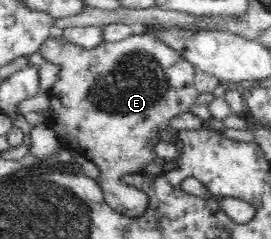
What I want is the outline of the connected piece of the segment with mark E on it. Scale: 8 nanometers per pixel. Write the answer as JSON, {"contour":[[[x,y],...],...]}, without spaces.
{"contour":[[[137,30],[135,31],[135,34],[128,36],[123,40],[118,40],[117,42],[103,41],[99,46],[92,49],[83,48],[81,45],[69,41],[65,36],[57,38],[49,37],[41,45],[39,52],[42,54],[45,61],[60,66],[61,74],[59,74],[59,82],[55,82],[55,85],[51,90],[47,91],[48,98],[50,99],[50,108],[55,112],[54,117],[49,117],[47,119],[48,122],[50,122],[50,127],[55,131],[59,142],[67,149],[79,153],[82,158],[95,162],[100,170],[100,177],[98,178],[99,185],[101,185],[101,188],[103,189],[105,202],[110,205],[111,208],[119,211],[119,214],[124,214],[131,218],[142,215],[149,204],[148,196],[142,190],[139,190],[132,185],[127,185],[127,183],[121,181],[121,177],[125,176],[125,174],[133,174],[133,172],[143,173],[142,170],[145,166],[153,164],[156,156],[155,144],[160,140],[159,132],[167,130],[167,128],[170,127],[169,124],[171,124],[171,120],[173,120],[175,116],[189,112],[189,110],[196,105],[195,102],[197,102],[197,96],[199,97],[200,94],[194,84],[196,68],[186,58],[183,58],[180,52],[173,50],[164,42],[161,42],[159,38],[155,38],[155,36],[151,36],[149,33],[143,33]]]}

